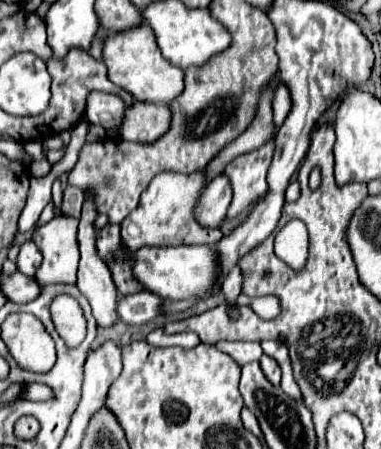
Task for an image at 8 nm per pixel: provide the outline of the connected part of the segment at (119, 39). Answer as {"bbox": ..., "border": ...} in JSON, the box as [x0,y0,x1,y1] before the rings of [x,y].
{"bbox":[103,23,183,103],"border":[[[147,23],[133,27],[131,31],[109,35],[103,49],[103,61],[109,69],[109,79],[129,91],[137,101],[171,103],[183,91],[183,71],[161,55],[157,41],[153,39],[153,29]]]}

